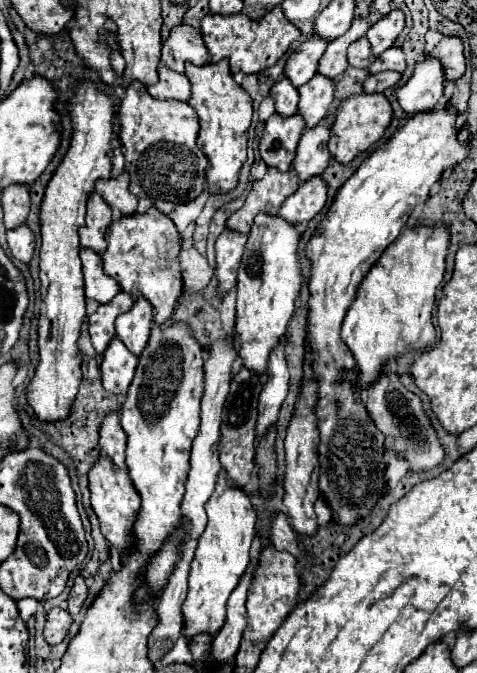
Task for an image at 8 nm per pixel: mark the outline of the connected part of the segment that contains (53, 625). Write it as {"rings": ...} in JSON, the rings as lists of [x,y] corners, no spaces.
{"rings":[[[54,608],[48,612],[48,618],[46,618],[46,626],[44,626],[44,638],[50,646],[56,646],[60,644],[66,636],[68,636],[68,630],[72,626],[72,616],[62,610],[62,608]]]}

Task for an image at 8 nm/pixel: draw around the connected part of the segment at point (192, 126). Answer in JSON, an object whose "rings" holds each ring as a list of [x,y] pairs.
{"rings":[[[160,64],[160,82],[150,86],[148,92],[142,82],[132,82],[126,88],[118,112],[120,144],[126,170],[130,174],[130,192],[136,198],[148,198],[154,208],[164,214],[170,214],[176,206],[194,200],[206,188],[208,156],[204,156],[196,144],[200,122],[196,112],[186,104],[188,100],[190,80],[186,74]]]}

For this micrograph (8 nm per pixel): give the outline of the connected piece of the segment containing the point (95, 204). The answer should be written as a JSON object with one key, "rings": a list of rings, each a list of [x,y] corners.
{"rings":[[[92,192],[88,198],[88,212],[86,212],[86,224],[80,228],[80,246],[92,248],[94,252],[102,254],[106,250],[106,230],[112,222],[110,208],[100,200],[100,194]]]}

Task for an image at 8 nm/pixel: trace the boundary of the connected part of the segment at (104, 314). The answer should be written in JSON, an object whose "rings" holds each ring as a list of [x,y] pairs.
{"rings":[[[120,292],[118,296],[114,296],[114,300],[110,300],[108,304],[100,304],[98,310],[88,316],[90,338],[92,338],[92,344],[98,354],[102,354],[106,350],[108,342],[116,336],[116,332],[114,332],[116,316],[126,312],[132,306],[132,302],[134,302],[132,296],[128,296],[126,292]]]}

